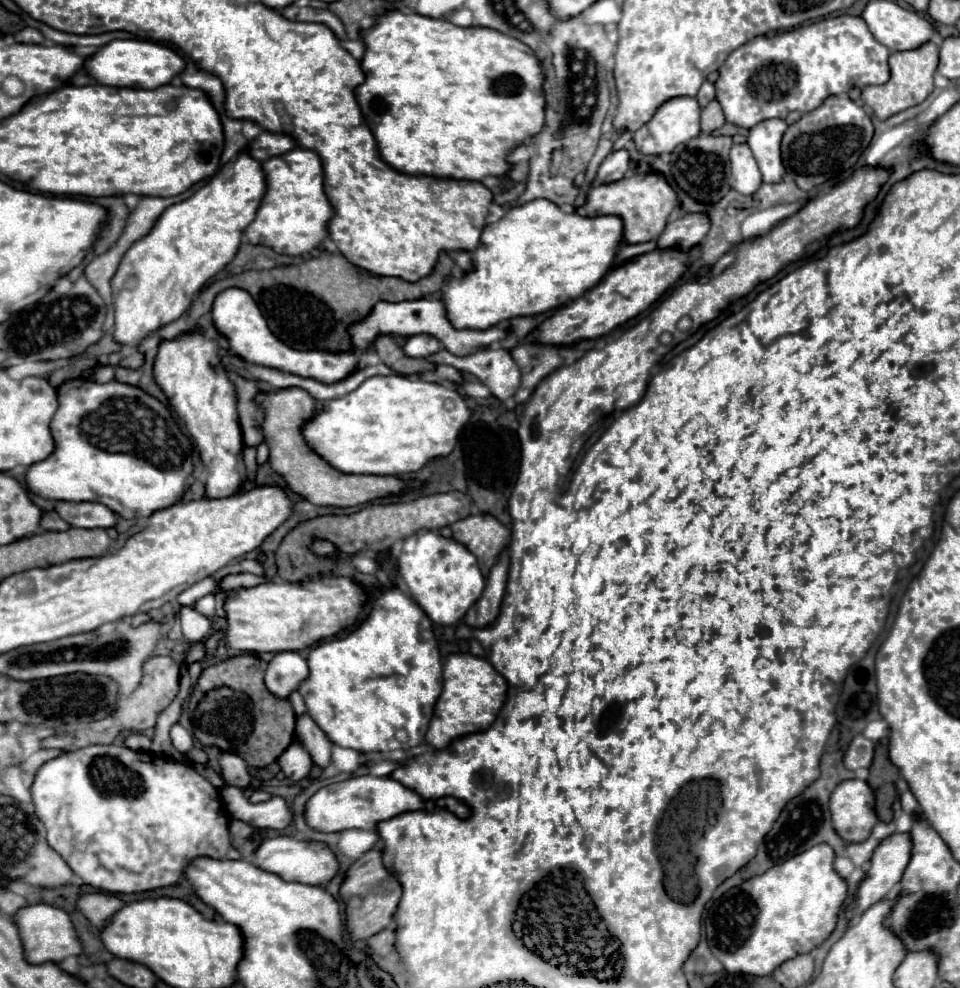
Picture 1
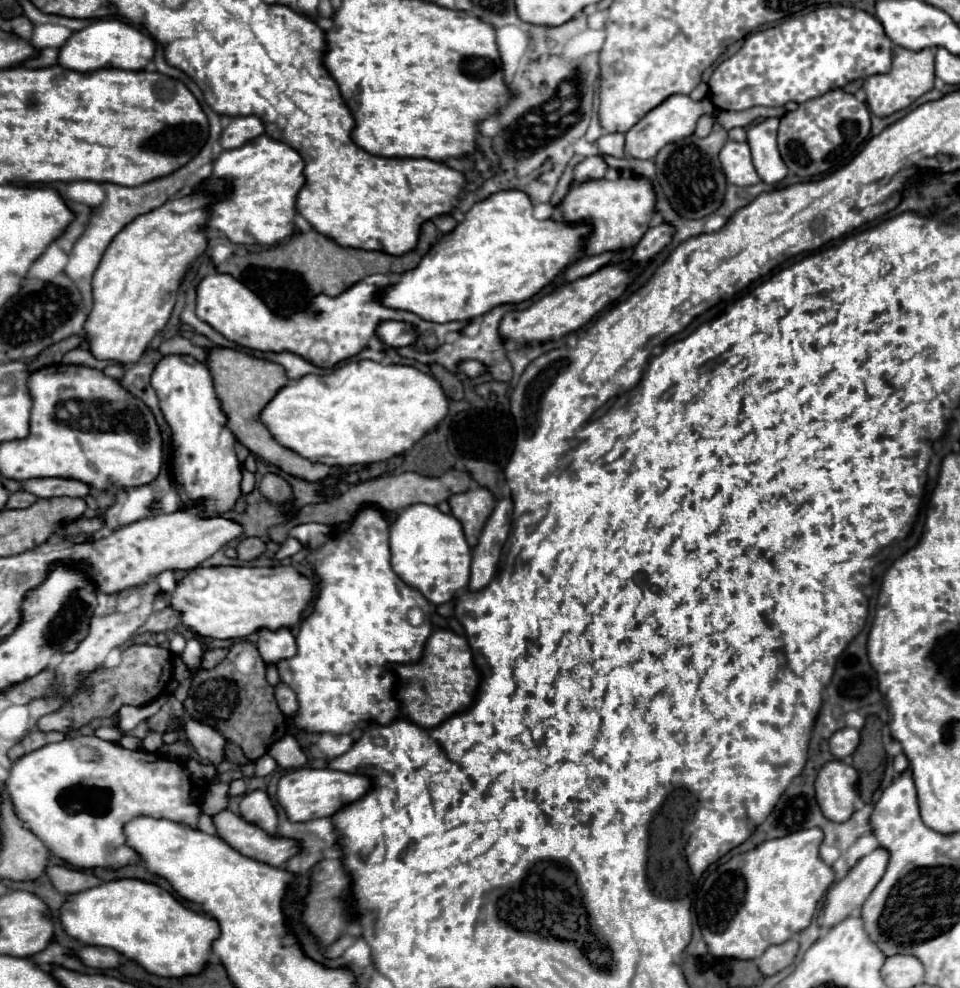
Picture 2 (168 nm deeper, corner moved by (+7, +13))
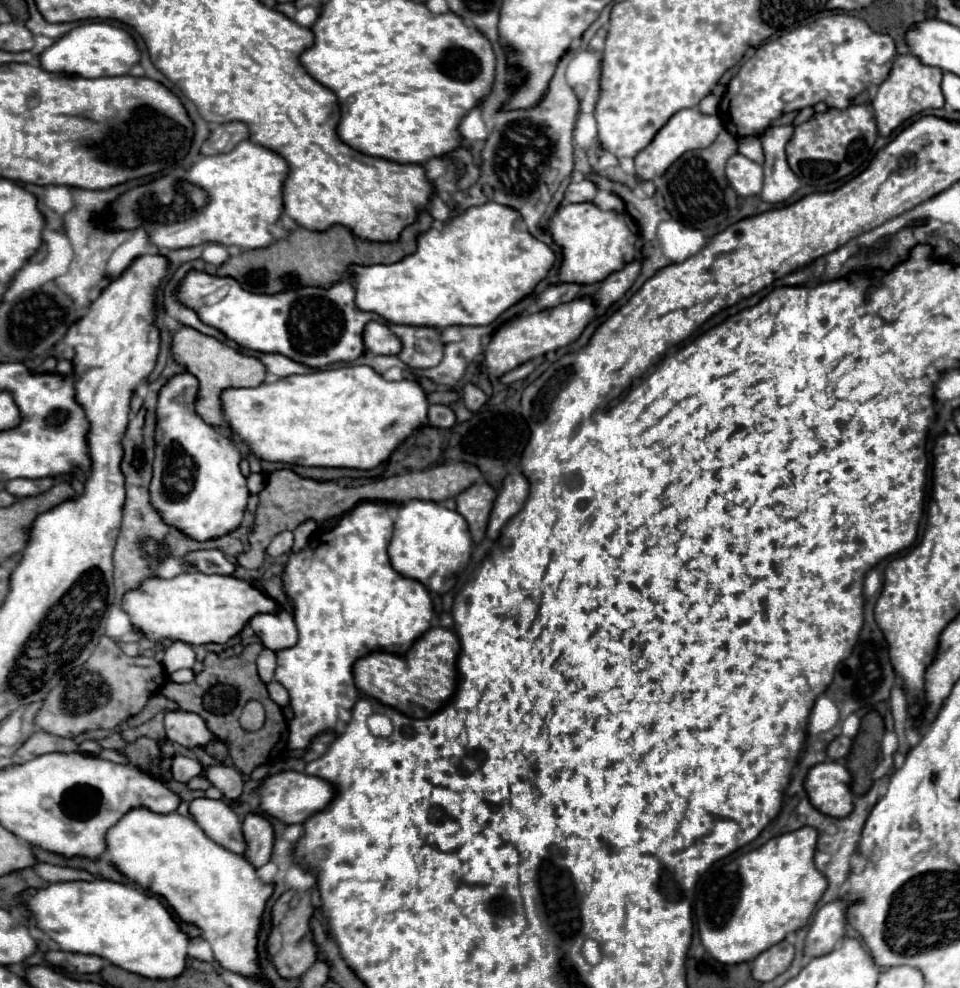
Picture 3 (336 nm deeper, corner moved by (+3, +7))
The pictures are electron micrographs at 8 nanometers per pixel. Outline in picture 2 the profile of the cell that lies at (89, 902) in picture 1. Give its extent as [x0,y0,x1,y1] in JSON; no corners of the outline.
[47,866,101,894]

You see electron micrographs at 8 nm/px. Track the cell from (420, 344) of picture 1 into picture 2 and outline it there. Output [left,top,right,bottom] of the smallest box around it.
[377,322,419,348]

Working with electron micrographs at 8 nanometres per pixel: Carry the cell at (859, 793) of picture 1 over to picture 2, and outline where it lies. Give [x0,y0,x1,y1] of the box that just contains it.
[815,760,859,822]

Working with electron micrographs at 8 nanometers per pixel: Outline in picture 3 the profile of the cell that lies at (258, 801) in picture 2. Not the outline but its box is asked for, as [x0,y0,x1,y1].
[243,814,275,868]

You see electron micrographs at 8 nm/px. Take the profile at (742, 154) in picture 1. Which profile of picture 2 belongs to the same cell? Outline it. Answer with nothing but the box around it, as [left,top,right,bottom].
[719,140,759,186]

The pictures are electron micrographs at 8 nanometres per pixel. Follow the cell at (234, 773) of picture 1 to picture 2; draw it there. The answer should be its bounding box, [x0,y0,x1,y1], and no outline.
[183,720,225,764]

